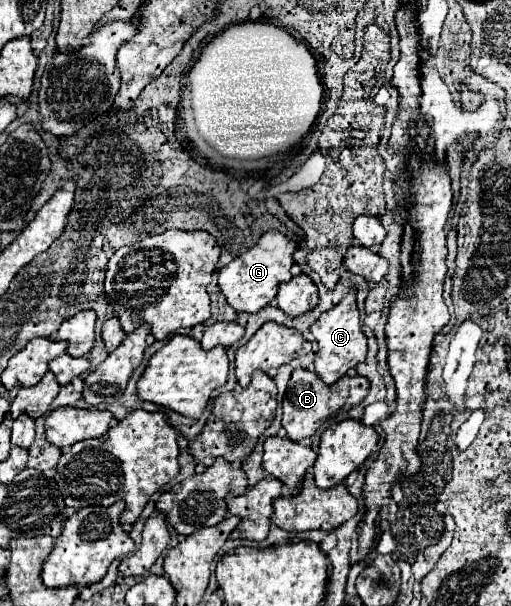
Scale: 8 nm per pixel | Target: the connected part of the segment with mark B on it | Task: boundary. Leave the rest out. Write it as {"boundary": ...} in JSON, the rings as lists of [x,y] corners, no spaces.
{"boundary":[[[295,369],[289,379],[289,387],[285,391],[285,399],[283,399],[283,429],[287,431],[287,437],[291,441],[301,441],[305,437],[311,437],[321,427],[321,421],[325,421],[327,417],[343,409],[345,411],[353,409],[367,397],[367,393],[369,393],[369,381],[365,377],[345,375],[337,383],[325,385],[319,375],[307,369]]]}

